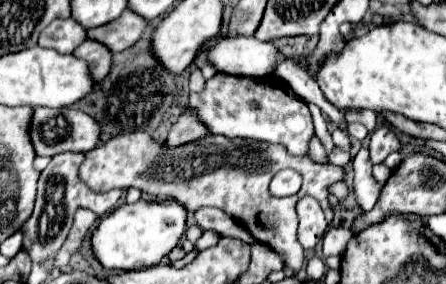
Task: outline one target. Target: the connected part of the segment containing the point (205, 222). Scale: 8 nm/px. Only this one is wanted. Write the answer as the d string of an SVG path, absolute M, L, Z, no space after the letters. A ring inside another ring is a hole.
M217 207L197 209L195 219L197 219L197 223L199 223L201 229L213 229L213 231L219 231L221 235L225 235L225 237L237 237L237 239L243 239L247 243L255 241L249 231L245 231L243 227L239 227L239 223L235 223L233 219L229 219L227 213L221 211L221 209L217 209Z

